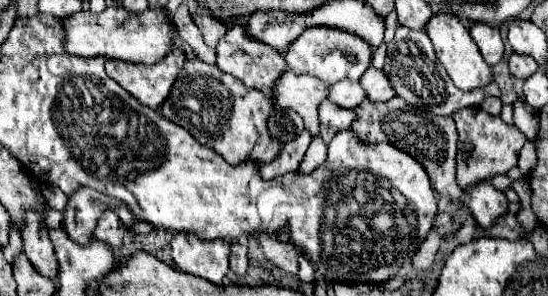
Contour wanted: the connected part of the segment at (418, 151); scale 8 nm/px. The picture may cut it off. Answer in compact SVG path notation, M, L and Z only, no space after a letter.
M392 98L388 102L370 102L366 100L356 108L358 120L352 124L352 130L362 136L366 142L390 142L392 146L408 152L418 160L428 172L432 186L438 194L448 196L448 200L462 204L464 190L456 184L456 126L452 116L430 116L422 108L414 108L402 98Z

